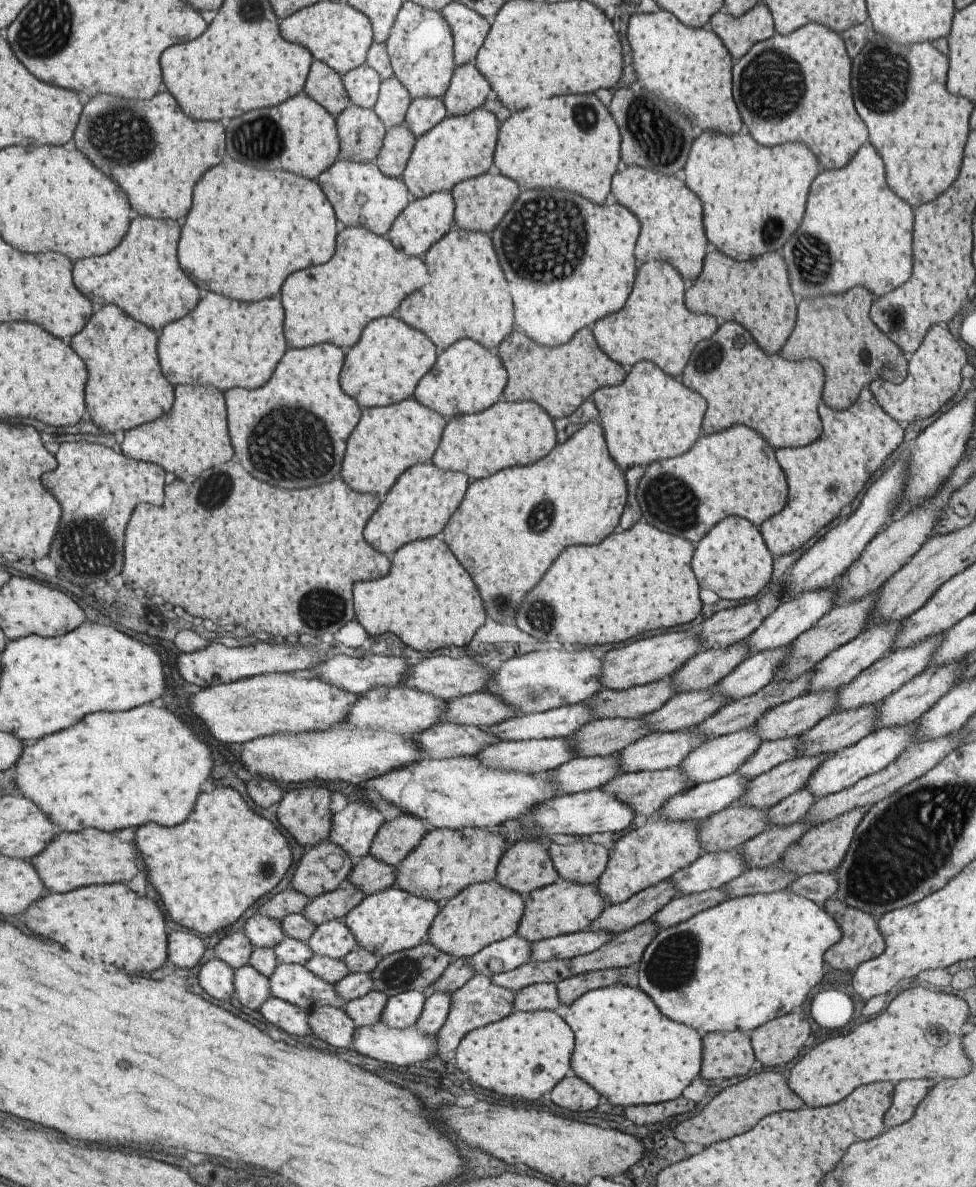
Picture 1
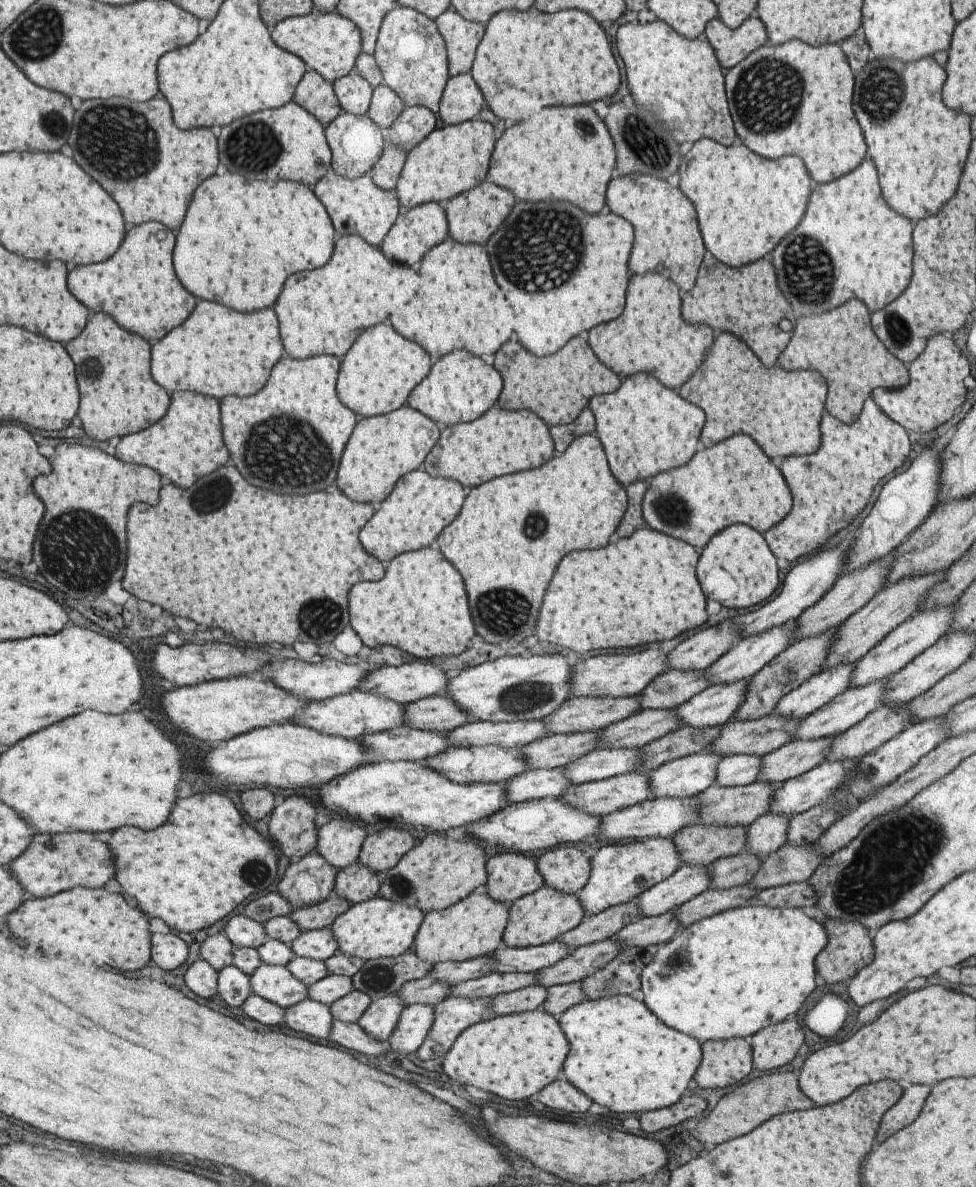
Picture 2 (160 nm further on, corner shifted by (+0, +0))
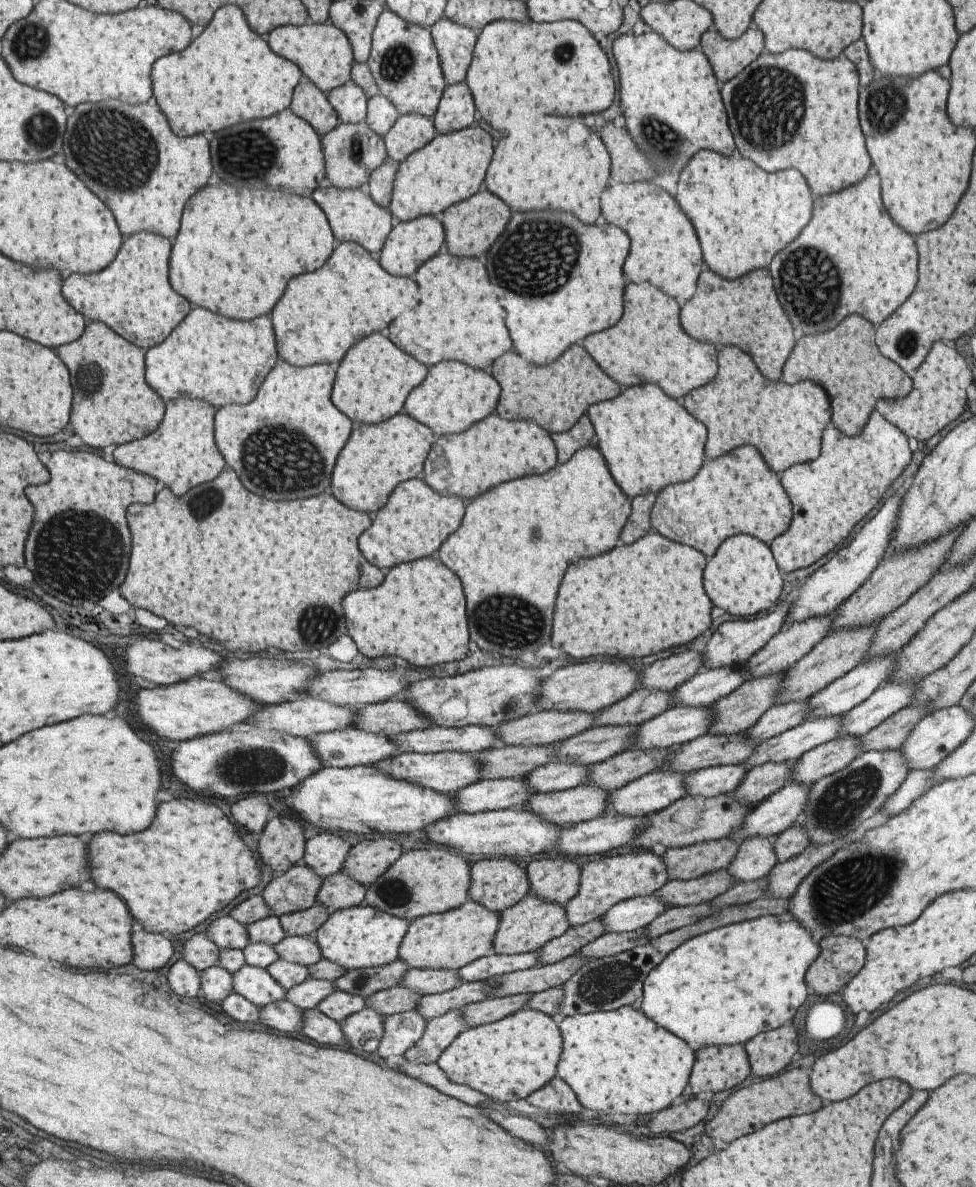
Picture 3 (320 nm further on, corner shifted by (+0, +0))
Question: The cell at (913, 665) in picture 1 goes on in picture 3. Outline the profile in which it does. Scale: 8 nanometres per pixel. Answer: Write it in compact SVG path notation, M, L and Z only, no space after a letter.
M841 717L803 721L781 734L761 741L739 765L749 770L768 762L791 763L804 752L835 738Z

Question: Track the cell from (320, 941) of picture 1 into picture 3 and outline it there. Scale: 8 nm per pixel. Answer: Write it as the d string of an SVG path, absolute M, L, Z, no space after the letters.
M284 936L282 940L273 947L279 959L303 965L304 967L308 967L310 964L322 958L322 953L318 949L318 945L313 940L312 936Z

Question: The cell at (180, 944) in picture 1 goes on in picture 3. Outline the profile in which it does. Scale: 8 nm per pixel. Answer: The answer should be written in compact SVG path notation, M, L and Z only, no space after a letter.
M144 930L130 932L131 948L135 950L135 958L131 962L139 970L157 970L165 966L173 954L173 946L161 933L148 933Z

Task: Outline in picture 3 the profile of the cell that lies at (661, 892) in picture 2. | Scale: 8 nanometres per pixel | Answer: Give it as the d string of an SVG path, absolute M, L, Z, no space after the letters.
M654 894L633 897L605 911L600 916L600 923L604 933L630 933L635 929L643 929L667 908Z

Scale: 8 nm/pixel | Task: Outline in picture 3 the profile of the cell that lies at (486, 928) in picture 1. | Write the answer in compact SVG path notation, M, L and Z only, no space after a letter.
M467 899L443 914L435 913L409 921L409 928L398 946L398 958L414 969L456 971L462 966L492 953L492 938L498 927L499 914Z

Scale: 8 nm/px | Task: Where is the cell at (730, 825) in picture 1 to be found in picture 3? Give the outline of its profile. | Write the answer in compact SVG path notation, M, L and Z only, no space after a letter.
M723 837L676 849L667 848L661 855L661 862L668 871L669 881L686 881L725 870L737 849L738 842Z

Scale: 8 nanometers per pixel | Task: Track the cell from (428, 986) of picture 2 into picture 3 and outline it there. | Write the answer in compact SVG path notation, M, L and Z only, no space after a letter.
M401 985L378 990L365 998L365 1007L373 1009L383 1018L387 1015L402 1013L416 1008L418 994Z

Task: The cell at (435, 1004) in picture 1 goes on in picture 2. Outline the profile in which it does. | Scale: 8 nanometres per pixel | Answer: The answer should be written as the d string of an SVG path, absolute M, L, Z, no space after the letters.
M419 1003L403 1007L397 1025L387 1038L389 1050L403 1056L415 1052L428 1034L433 1018L432 1008Z

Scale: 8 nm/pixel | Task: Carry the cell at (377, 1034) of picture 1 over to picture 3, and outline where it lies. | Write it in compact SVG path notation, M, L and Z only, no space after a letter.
M316 1008L305 1009L302 1012L300 1034L325 1046L329 1044L337 1046L344 1043L340 1024L334 1019L327 1018L327 1015L321 1014Z

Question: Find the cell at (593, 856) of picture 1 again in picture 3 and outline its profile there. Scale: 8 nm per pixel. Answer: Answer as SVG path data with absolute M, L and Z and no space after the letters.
M557 855L531 861L524 871L529 892L541 900L563 906L577 894L580 870L569 858Z

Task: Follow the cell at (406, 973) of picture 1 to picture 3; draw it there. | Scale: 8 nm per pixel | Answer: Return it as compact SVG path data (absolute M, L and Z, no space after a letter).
M395 959L380 967L348 970L332 981L332 988L335 991L360 996L365 1000L378 990L399 985L403 973L406 973L408 968L403 961Z

